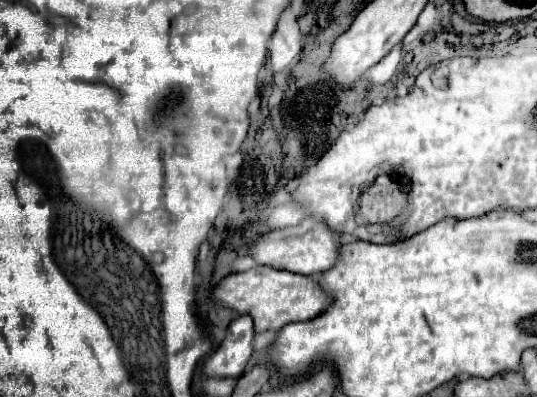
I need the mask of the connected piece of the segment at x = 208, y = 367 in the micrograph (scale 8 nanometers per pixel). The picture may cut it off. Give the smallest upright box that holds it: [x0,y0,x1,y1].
[202,315,254,379]

